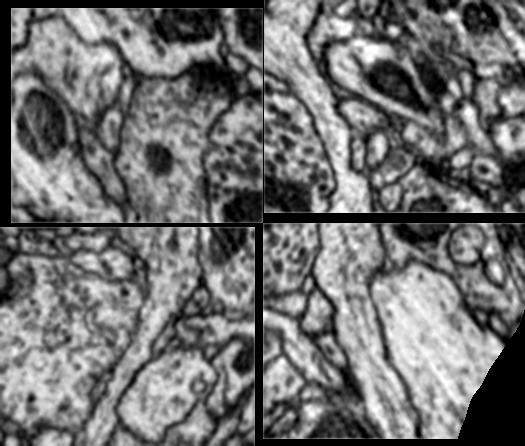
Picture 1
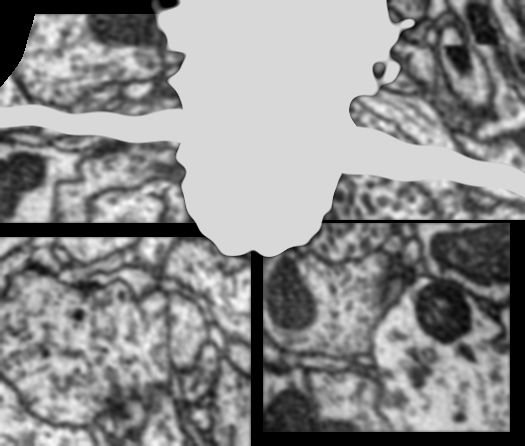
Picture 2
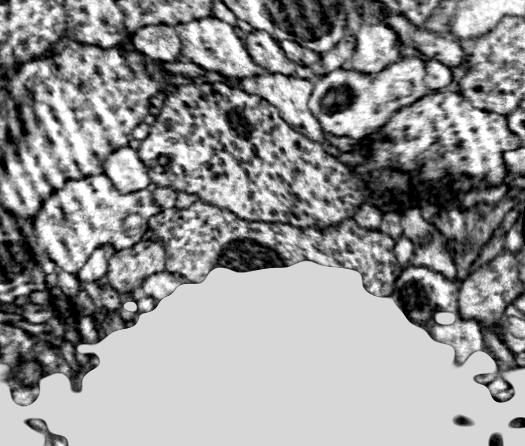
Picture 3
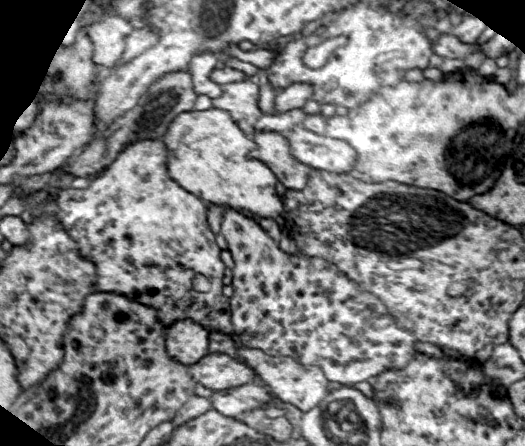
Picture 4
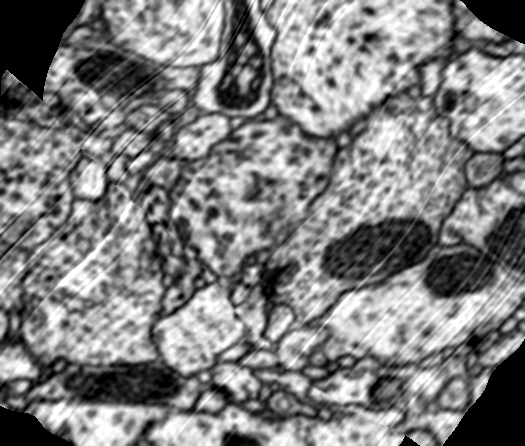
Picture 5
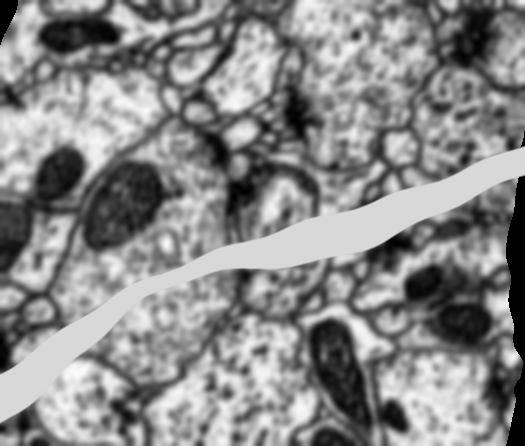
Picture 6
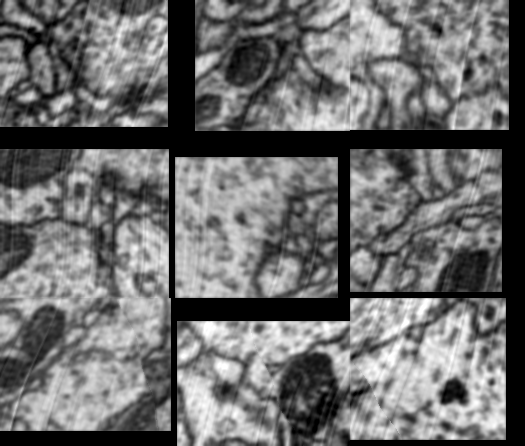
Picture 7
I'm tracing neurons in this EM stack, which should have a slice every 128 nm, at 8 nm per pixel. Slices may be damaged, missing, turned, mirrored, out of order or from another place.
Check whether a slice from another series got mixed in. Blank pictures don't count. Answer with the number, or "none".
none

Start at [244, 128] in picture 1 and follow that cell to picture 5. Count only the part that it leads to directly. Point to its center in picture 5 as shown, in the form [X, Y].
[259, 183]

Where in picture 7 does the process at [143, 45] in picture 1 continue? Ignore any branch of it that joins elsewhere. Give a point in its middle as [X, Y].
[152, 275]

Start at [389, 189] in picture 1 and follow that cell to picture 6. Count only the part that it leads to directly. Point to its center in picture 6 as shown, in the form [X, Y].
[390, 319]

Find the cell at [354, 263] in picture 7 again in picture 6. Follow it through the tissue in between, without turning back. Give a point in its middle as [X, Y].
[399, 147]

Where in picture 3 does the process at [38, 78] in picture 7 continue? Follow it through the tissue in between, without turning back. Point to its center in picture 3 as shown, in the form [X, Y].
[126, 270]

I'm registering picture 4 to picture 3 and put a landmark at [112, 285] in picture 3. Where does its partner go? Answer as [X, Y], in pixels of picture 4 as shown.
[274, 117]

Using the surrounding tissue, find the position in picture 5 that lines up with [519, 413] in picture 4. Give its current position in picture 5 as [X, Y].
[426, 20]

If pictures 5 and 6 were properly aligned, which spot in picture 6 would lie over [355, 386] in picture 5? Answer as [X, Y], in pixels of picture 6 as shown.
[99, 35]

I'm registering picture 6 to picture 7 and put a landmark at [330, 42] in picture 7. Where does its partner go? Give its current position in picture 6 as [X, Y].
[251, 59]

